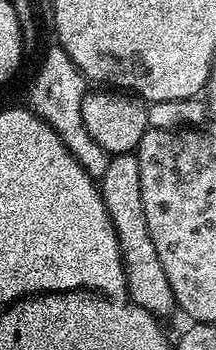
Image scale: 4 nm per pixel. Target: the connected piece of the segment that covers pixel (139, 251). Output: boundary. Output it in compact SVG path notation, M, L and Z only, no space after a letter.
M119 153L110 156L105 172L99 178L101 198L107 207L107 215L115 227L115 235L119 239L121 258L125 264L125 293L134 305L143 307L158 319L165 319L169 312L177 309L177 296L171 291L171 283L167 283L167 274L163 271L163 263L159 263L159 255L155 251L155 243L151 243L151 231L147 231L147 219L143 215L143 187L139 187L139 163L133 153Z

